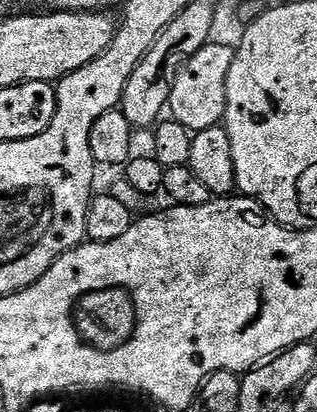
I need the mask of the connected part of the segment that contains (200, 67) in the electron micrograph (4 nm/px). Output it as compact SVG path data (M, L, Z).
M230 44L203 45L194 56L184 64L174 79L174 87L170 91L167 112L171 120L182 123L182 127L191 129L193 134L206 131L210 127L220 125L226 111L226 79L230 75L230 63L234 63L235 48Z

